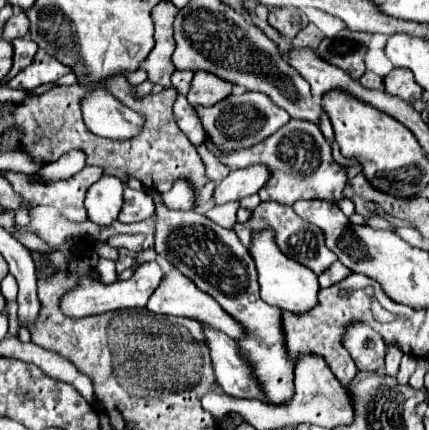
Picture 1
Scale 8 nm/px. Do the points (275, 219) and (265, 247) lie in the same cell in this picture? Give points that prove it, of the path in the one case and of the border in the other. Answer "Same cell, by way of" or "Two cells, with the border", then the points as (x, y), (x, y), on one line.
Two cells, with the border (250, 249), (256, 233), (271, 229), (274, 234), (274, 241), (285, 256), (294, 258), (299, 264), (310, 268), (315, 274), (319, 275)

